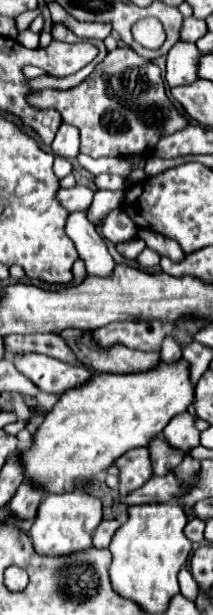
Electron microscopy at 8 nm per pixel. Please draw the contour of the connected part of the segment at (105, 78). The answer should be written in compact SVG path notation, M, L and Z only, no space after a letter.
M131 48L109 52L83 84L67 92L41 90L31 94L29 100L37 108L59 110L63 122L77 126L81 132L81 152L91 158L149 156L163 136L187 126L185 116L165 92L159 66L141 58Z

